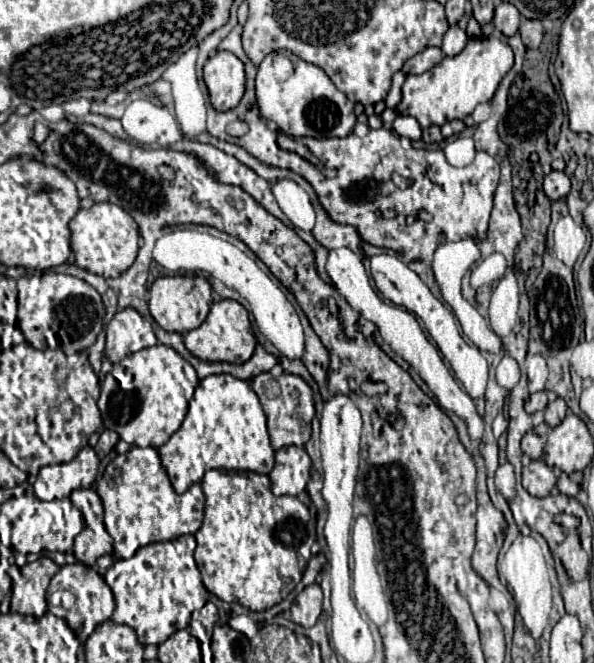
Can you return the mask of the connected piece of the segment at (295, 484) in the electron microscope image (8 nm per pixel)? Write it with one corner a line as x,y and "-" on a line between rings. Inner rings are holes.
282,447
276,451
276,465
270,471
274,495
300,495
310,479
312,461
304,447

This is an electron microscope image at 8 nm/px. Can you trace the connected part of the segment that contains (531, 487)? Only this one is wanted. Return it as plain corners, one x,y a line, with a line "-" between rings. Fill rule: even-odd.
534,459
522,469
522,487
534,497
546,497
556,485
554,471
542,461

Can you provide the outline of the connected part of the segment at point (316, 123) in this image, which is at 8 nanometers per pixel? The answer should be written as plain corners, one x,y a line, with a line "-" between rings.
286,49
272,51
258,67
256,97
260,115
272,119
292,137
346,137
356,123
354,103
316,65
302,61

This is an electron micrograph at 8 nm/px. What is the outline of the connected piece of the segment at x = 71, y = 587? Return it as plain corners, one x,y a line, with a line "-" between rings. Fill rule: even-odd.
74,563
74,565
64,565
50,581
48,587
48,611
66,619
66,623
70,625
70,629
78,635
78,639
84,643
88,639
88,635
104,621
108,621
112,617
114,611
114,595
112,589
106,585
106,581
92,569
86,567
84,563
-
64,593
72,593
74,595
74,603
72,607
64,607
62,605
62,595

